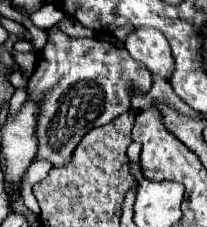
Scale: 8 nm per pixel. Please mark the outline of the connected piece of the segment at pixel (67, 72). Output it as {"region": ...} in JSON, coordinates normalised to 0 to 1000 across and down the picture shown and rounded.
{"region":[[[280,123],[232,141],[232,185],[213,220],[184,238],[184,273],[164,326],[135,352],[126,405],[135,441],[174,449],[184,467],[184,529],[174,529],[174,608],[184,608],[184,670],[164,705],[232,705],[251,731],[319,731],[338,714],[357,652],[396,617],[425,573],[541,537],[560,511],[628,493],[647,396],[715,405],[734,388],[734,326],[676,273],[638,264],[599,211],[560,211],[522,185],[483,185],[454,167],[338,167],[300,150]]]}

